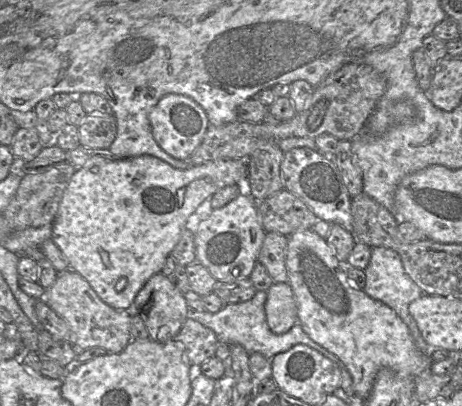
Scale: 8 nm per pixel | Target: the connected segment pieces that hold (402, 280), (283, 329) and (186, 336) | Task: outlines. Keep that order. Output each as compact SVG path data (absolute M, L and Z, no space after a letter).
M374 247L371 249L370 263L364 271L366 275L364 292L371 298L381 301L392 308L407 325L418 349L429 354L431 348L425 342L415 319L409 312L409 304L424 293L405 272L399 254L390 248Z
M273 283L267 291L265 310L274 334L284 334L298 323L297 304L289 283Z
M189 317L173 339L183 344L185 355L191 366L200 366L215 357L219 342L213 330Z

